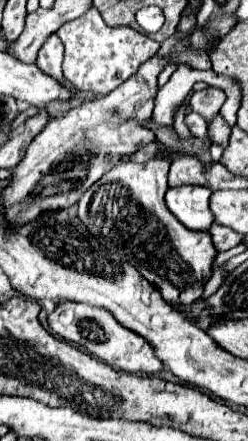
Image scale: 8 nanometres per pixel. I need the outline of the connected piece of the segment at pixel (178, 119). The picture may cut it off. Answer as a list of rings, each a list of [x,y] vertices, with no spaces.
[[[181,103],[181,107],[175,113],[175,123],[173,123],[175,129],[179,131],[179,135],[191,135],[189,129],[187,129],[187,125],[185,125],[185,115],[187,115],[187,105]]]

